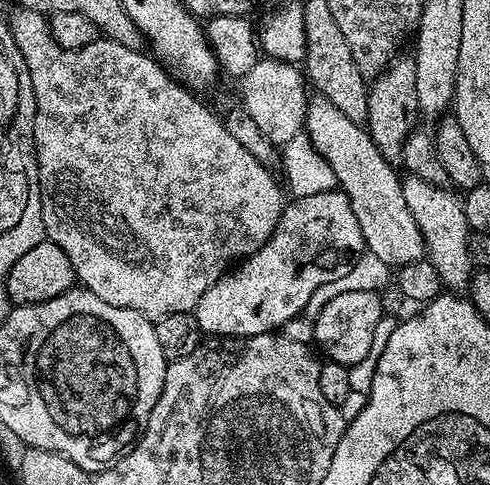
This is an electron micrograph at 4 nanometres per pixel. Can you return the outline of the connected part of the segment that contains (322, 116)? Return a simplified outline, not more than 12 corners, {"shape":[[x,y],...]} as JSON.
{"shape":[[331,101],[304,130],[351,201],[368,254],[420,264],[425,242],[394,166]]}

